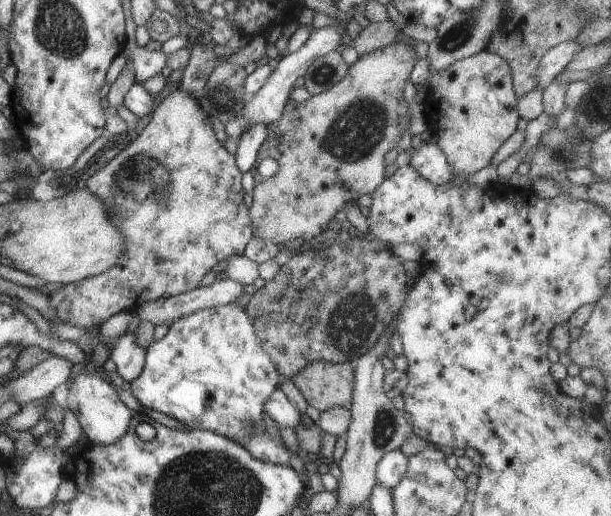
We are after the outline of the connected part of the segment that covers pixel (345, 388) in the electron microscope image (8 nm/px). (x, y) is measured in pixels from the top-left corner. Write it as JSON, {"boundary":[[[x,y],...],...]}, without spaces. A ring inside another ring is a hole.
{"boundary":[[[314,361],[291,377],[306,404],[319,412],[334,407],[349,408],[354,383],[354,362]]]}

